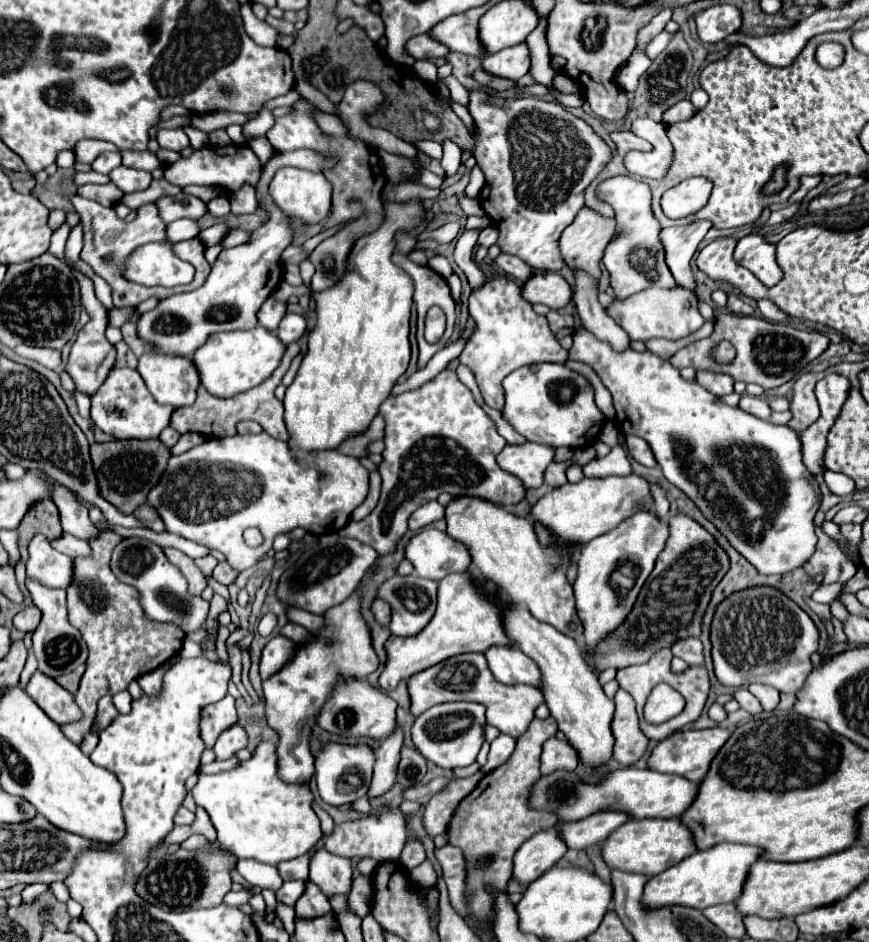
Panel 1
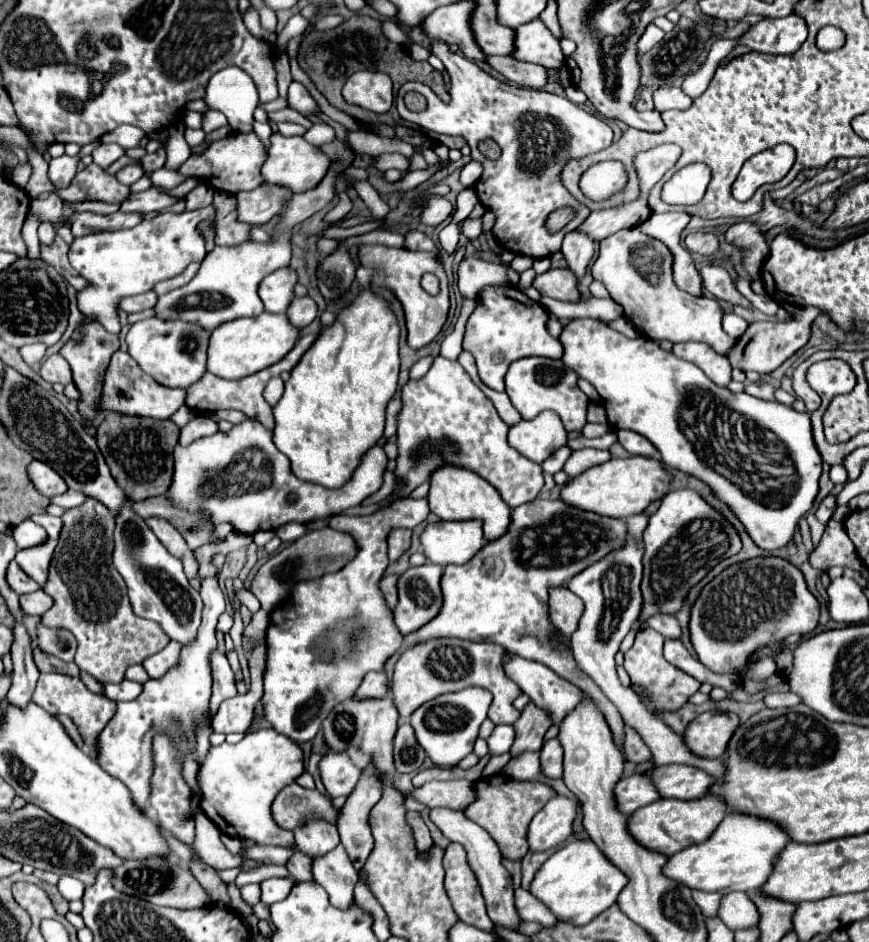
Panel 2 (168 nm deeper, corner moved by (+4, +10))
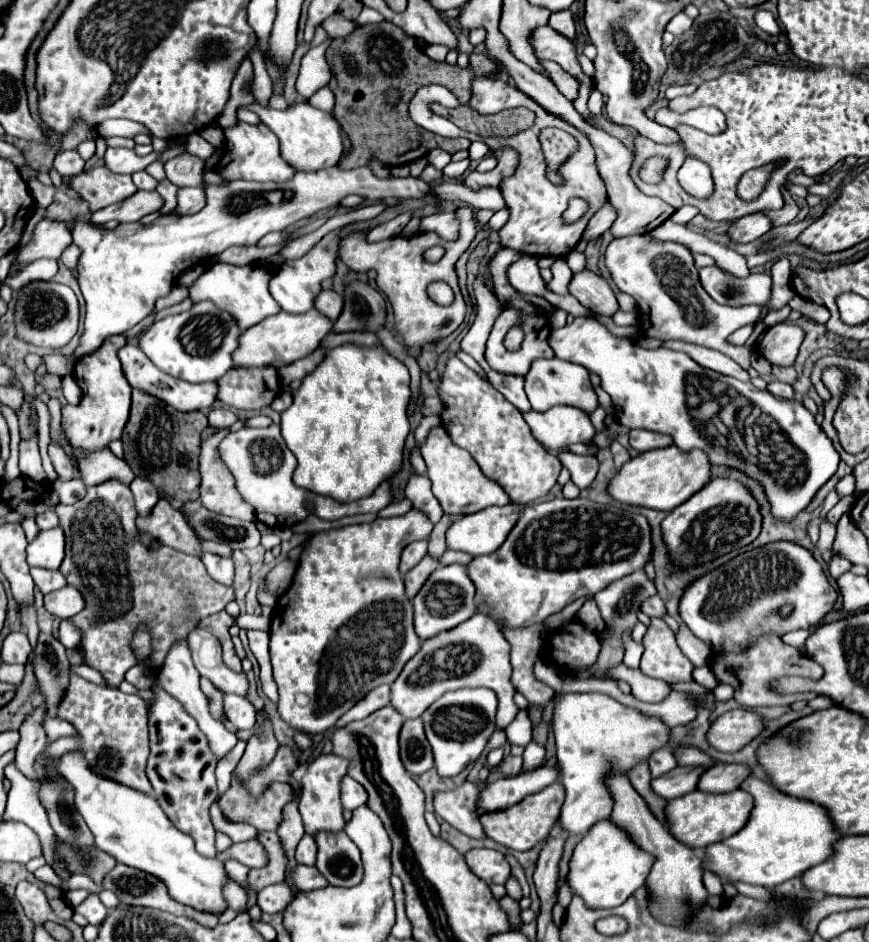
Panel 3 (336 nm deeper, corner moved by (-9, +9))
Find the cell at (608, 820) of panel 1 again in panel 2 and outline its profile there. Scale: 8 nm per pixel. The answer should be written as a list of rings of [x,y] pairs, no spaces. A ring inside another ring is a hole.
[[[633,773],[631,777],[625,777],[615,787],[617,805],[625,815],[631,815],[633,811],[657,801],[661,795],[655,791],[655,785],[651,783],[649,773]]]

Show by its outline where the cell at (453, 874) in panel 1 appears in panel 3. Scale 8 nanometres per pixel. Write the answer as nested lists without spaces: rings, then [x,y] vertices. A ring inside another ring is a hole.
[[[474,848],[464,854],[468,868],[484,880],[488,886],[492,884],[506,884],[510,878],[510,866],[502,852],[492,848]]]

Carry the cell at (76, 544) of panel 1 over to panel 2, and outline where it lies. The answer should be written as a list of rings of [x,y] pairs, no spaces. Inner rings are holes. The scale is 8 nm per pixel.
[[[43,513],[43,515],[33,515],[31,521],[35,521],[37,525],[41,525],[51,539],[59,537],[59,531],[61,531],[61,519],[59,517],[51,517],[51,515]]]

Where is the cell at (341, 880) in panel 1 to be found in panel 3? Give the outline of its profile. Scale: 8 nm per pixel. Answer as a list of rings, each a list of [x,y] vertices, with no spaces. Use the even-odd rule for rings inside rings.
[[[322,754],[316,758],[302,780],[302,798],[298,804],[304,830],[308,834],[316,834],[318,830],[328,830],[328,832],[342,832],[346,820],[342,818],[342,804],[340,804],[340,778],[346,774],[348,762],[344,758],[338,758],[334,754]]]

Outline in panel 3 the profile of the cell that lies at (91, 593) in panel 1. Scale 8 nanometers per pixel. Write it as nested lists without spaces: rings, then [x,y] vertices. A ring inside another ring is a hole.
[[[110,480],[108,484],[100,484],[100,486],[96,486],[96,488],[88,488],[88,494],[86,494],[80,502],[76,502],[76,504],[72,504],[72,506],[62,506],[62,504],[58,504],[58,506],[56,506],[56,514],[58,514],[60,524],[62,524],[62,528],[64,528],[64,534],[66,534],[66,558],[64,558],[62,566],[60,566],[60,572],[66,576],[68,586],[74,586],[76,590],[80,590],[80,594],[82,594],[82,598],[84,598],[84,610],[82,610],[80,614],[76,614],[74,618],[70,618],[70,620],[72,620],[74,626],[80,628],[80,632],[82,632],[82,644],[84,644],[84,650],[86,650],[86,660],[92,662],[92,668],[100,670],[102,676],[104,676],[112,686],[120,686],[120,682],[124,680],[124,674],[126,674],[132,666],[138,666],[138,664],[140,664],[140,660],[136,660],[136,658],[138,658],[136,652],[132,650],[132,640],[134,640],[134,634],[136,634],[138,624],[146,624],[146,626],[148,626],[148,634],[150,634],[150,638],[152,638],[152,654],[146,658],[146,664],[152,666],[152,668],[158,668],[158,666],[162,666],[162,662],[164,662],[166,654],[170,652],[170,648],[172,648],[176,642],[184,640],[194,629],[199,619],[206,618],[206,616],[210,616],[210,614],[214,614],[214,612],[224,610],[224,606],[226,606],[230,600],[234,600],[234,590],[216,584],[216,582],[206,574],[206,568],[204,568],[204,564],[202,564],[200,558],[188,556],[188,554],[184,554],[184,552],[176,552],[174,548],[168,548],[168,546],[162,546],[160,550],[148,550],[148,548],[144,548],[144,546],[140,544],[140,540],[138,540],[138,528],[136,528],[136,524],[134,524],[134,520],[136,520],[136,510],[134,510],[132,492],[130,492],[128,486],[124,486],[124,484],[116,482],[116,480]]]

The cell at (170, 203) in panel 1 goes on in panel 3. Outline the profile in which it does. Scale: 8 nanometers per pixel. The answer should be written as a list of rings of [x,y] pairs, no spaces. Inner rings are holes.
[[[138,190],[136,194],[122,200],[120,204],[112,204],[108,208],[92,212],[92,222],[94,224],[104,224],[108,220],[138,222],[142,216],[146,216],[150,212],[158,212],[162,206],[164,206],[164,200],[156,190],[152,190],[152,192]]]

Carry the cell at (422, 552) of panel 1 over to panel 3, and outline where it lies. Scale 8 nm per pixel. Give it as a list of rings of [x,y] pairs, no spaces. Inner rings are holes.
[[[520,504],[492,506],[482,512],[458,518],[446,532],[450,550],[466,552],[470,556],[486,556],[498,550],[508,532],[514,528],[520,514]]]

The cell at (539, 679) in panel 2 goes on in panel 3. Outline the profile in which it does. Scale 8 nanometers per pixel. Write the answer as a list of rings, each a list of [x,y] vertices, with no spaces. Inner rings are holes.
[[[560,694],[554,698],[552,730],[556,736],[558,764],[560,764],[560,782],[566,788],[566,800],[562,804],[558,822],[560,828],[570,834],[586,834],[596,822],[604,820],[612,812],[612,798],[606,786],[602,784],[604,776],[620,768],[628,772],[638,760],[668,742],[670,728],[660,718],[648,718],[636,708],[622,706],[608,694]]]

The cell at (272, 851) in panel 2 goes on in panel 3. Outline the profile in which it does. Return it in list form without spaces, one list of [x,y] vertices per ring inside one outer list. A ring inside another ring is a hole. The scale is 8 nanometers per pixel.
[[[246,840],[240,844],[232,844],[226,852],[218,854],[220,860],[236,858],[238,862],[246,864],[248,868],[264,868],[268,864],[268,852],[262,848],[258,840]]]

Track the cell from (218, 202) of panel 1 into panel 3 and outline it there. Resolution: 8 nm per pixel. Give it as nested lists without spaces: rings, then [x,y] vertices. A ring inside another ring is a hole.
[[[180,188],[178,190],[178,214],[194,214],[206,204],[204,188]]]

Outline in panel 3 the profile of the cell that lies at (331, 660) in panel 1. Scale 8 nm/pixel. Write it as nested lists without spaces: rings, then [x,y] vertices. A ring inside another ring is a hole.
[[[412,508],[410,512],[406,512],[404,516],[396,516],[396,518],[376,518],[370,524],[352,524],[352,526],[344,526],[338,530],[328,530],[328,532],[320,532],[314,534],[310,538],[310,544],[302,550],[300,562],[298,562],[298,570],[296,576],[288,588],[288,592],[284,592],[278,598],[278,604],[274,606],[272,612],[272,622],[270,622],[270,656],[272,656],[272,666],[274,666],[274,680],[278,684],[278,692],[280,692],[280,702],[278,702],[278,714],[282,716],[282,720],[292,726],[298,732],[304,734],[326,734],[332,726],[336,726],[336,722],[340,720],[340,716],[344,712],[348,712],[358,700],[362,700],[370,690],[374,690],[380,684],[392,684],[398,674],[402,672],[404,664],[420,650],[420,638],[414,632],[414,624],[412,624],[412,602],[406,598],[404,594],[404,582],[398,570],[400,564],[400,554],[402,548],[406,548],[410,542],[428,538],[432,532],[434,524],[428,520],[428,516],[416,508]],[[384,576],[392,576],[392,580],[384,578]],[[364,578],[384,578],[384,580],[364,580]],[[352,580],[360,580],[360,584],[352,584]],[[400,646],[400,648],[398,648]],[[310,664],[312,664],[312,674],[310,674]],[[316,674],[316,682],[312,682]],[[318,686],[318,688],[316,688]]]

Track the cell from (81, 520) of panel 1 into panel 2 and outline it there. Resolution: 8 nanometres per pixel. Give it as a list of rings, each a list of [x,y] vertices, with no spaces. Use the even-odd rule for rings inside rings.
[[[33,461],[29,465],[29,477],[33,481],[33,485],[47,497],[55,495],[55,493],[65,493],[67,485],[61,479],[59,473],[55,473],[49,465],[45,465],[43,461]]]

